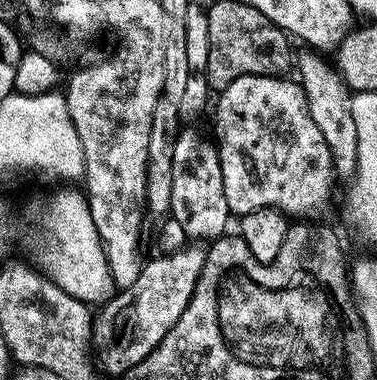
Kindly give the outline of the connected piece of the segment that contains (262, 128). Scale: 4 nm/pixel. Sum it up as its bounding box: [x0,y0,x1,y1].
[217,75,335,219]

